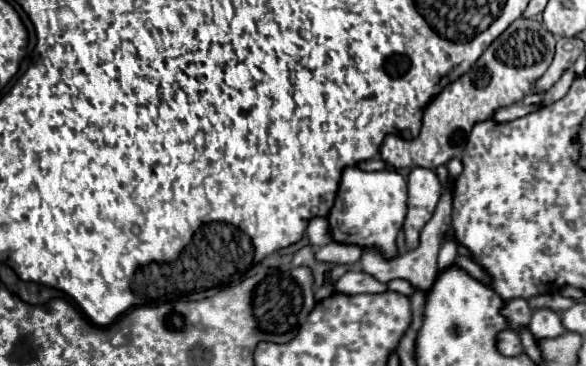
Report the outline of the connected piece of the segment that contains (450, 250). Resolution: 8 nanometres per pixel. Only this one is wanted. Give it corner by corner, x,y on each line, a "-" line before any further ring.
447,239
443,245
441,245
441,251
439,251
439,259
437,259
437,273
445,271
447,267
453,265
457,257
457,243
455,239

